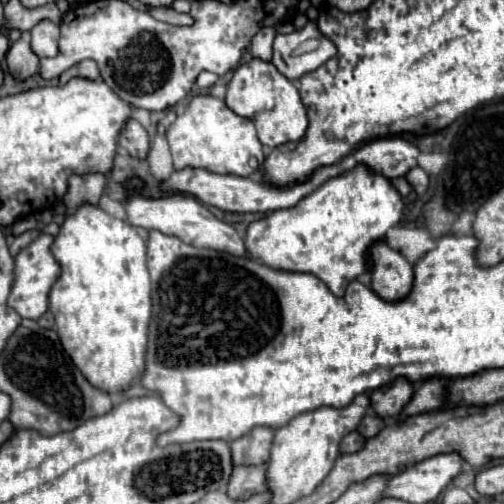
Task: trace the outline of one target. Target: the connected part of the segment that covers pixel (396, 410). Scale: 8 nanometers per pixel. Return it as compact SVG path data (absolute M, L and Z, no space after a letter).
M395 378L393 382L371 392L371 406L381 418L399 416L405 404L411 400L411 396L413 396L411 382L407 378Z

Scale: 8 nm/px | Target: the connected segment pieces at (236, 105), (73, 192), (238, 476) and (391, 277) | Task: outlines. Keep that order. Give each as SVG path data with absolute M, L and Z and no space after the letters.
M251 58L249 62L241 64L233 72L233 78L227 86L225 102L235 114L253 120L261 144L265 144L269 148L277 148L285 142L301 140L301 136L305 134L307 124L309 124L307 108L301 102L297 86L291 80L287 80L273 66L273 62L263 62L261 58Z
M83 174L69 178L69 192L65 194L63 202L71 212L75 212L83 204L97 206L101 194L105 192L105 176L103 174Z
M267 464L259 466L235 466L227 494L235 500L249 498L267 490Z
M379 242L371 248L371 262L371 288L387 302L407 298L413 288L413 266L385 242Z

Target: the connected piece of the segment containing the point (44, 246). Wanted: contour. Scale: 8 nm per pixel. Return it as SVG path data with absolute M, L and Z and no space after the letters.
M41 234L33 244L29 244L25 250L21 250L15 258L15 282L13 282L7 304L21 318L37 320L47 310L49 290L57 282L57 278L61 276L61 266L51 254L51 244L53 244L53 236L51 234Z

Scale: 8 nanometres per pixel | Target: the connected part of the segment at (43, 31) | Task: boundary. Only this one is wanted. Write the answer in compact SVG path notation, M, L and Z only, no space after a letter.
M41 22L31 30L31 50L37 58L51 58L59 52L59 26L53 22Z

